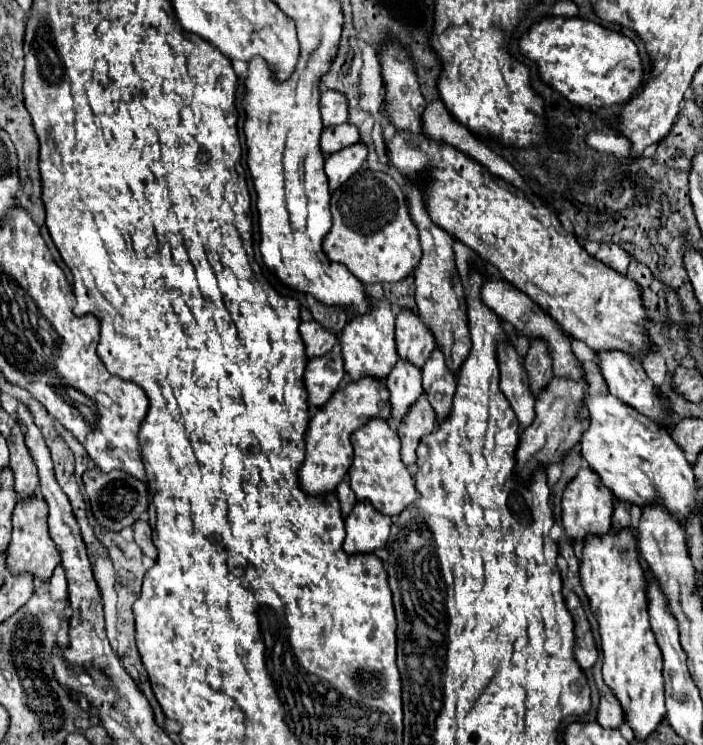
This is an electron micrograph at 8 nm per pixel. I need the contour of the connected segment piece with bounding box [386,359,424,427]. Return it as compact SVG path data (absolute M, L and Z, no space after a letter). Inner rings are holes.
M398 359L398 363L392 367L390 375L386 377L386 385L390 389L390 403L394 409L392 417L390 417L392 427L400 425L408 407L424 391L420 375L422 375L420 367L412 367L412 363L404 363L404 359Z

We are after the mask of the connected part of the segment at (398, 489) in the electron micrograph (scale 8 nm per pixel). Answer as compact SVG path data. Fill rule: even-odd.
M370 419L362 429L356 431L356 435L352 435L352 445L354 461L348 477L358 501L370 501L382 515L396 517L420 497L420 493L414 489L416 485L408 467L400 459L400 437L384 419Z

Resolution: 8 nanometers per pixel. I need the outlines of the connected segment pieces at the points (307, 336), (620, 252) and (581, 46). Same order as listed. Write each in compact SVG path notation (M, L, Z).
M302 321L300 323L300 335L302 335L304 343L306 343L308 357L326 355L338 341L336 335L332 335L330 331L324 331L324 327L320 327L314 321Z
M602 243L600 251L596 253L596 259L606 263L608 267L612 267L614 271L626 275L628 263L630 263L630 253L626 249L622 249L620 245L616 245L616 243Z
M556 17L536 23L520 39L520 51L538 63L542 81L582 107L624 105L638 93L636 89L644 81L638 45L630 37L582 17Z

